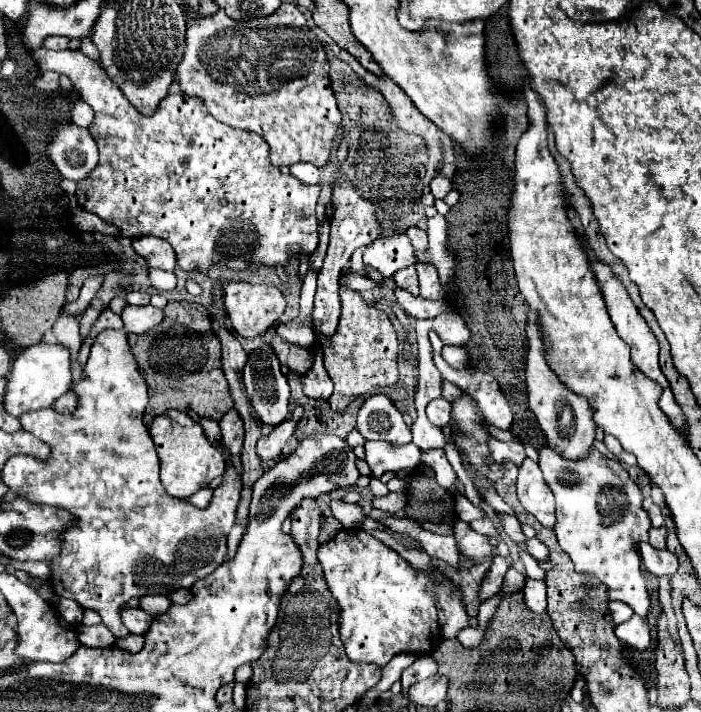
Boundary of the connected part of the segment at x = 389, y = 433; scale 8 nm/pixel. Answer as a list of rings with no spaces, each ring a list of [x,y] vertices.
[[[371,395],[365,399],[357,415],[357,431],[365,439],[375,441],[381,439],[399,445],[411,441],[411,427],[403,421],[403,415],[387,395]]]

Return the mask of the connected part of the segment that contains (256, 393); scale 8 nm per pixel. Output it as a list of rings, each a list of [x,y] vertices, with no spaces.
[[[269,341],[261,343],[259,349],[255,349],[249,355],[247,365],[243,367],[243,383],[251,397],[253,409],[263,425],[279,425],[285,421],[285,417],[289,413],[289,383],[287,383],[285,375],[281,373],[279,357]]]

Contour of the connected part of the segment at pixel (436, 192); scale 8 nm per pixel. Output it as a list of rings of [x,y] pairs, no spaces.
[[[435,177],[435,179],[429,183],[429,189],[431,189],[433,197],[443,199],[443,197],[451,191],[451,181],[445,179],[445,177]]]

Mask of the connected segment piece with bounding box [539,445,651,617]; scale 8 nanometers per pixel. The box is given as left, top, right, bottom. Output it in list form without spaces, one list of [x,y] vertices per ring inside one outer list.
[[[545,445],[539,451],[539,469],[557,501],[555,533],[561,549],[571,557],[575,571],[591,573],[609,589],[611,601],[623,601],[641,617],[649,611],[649,593],[641,570],[639,543],[648,542],[651,521],[643,511],[639,485],[615,459],[601,455],[595,447],[585,459],[565,459]]]

